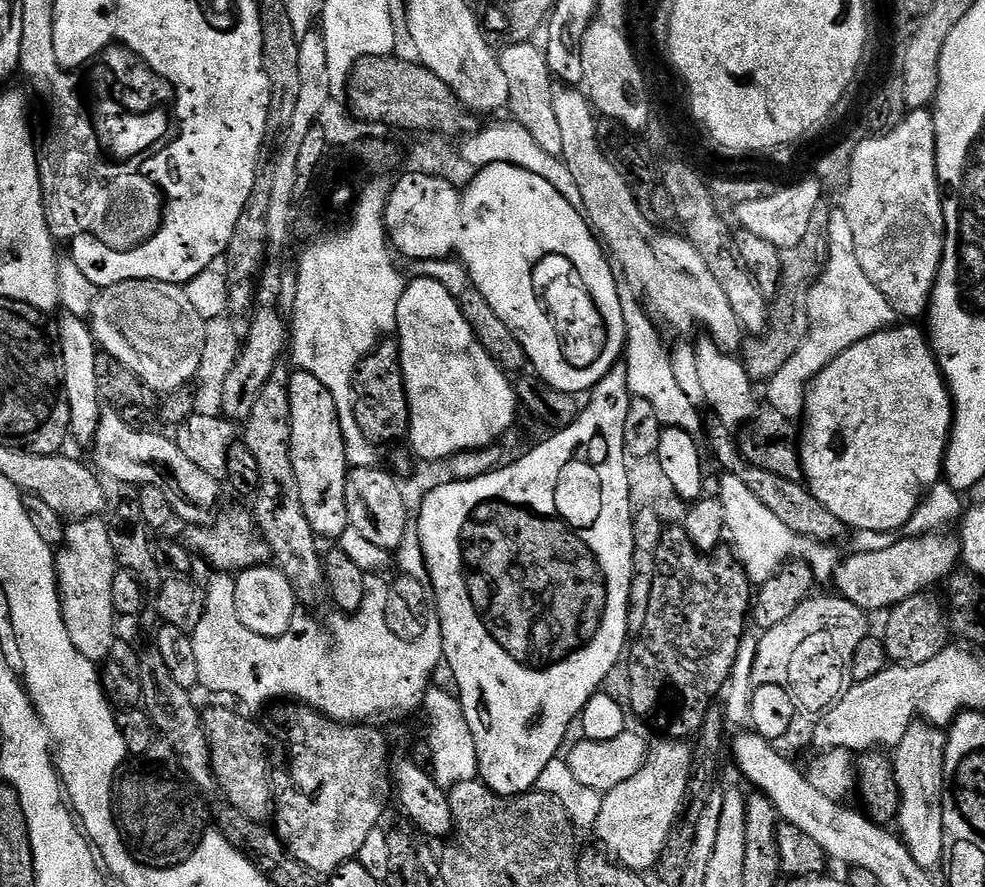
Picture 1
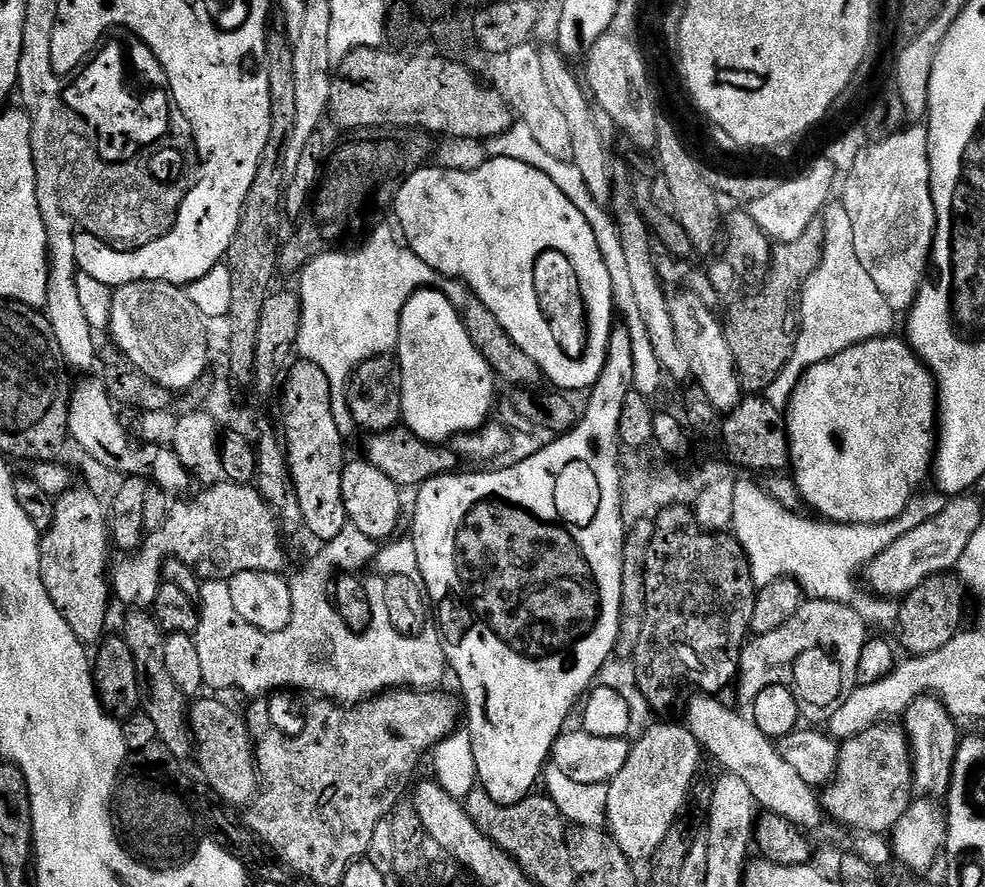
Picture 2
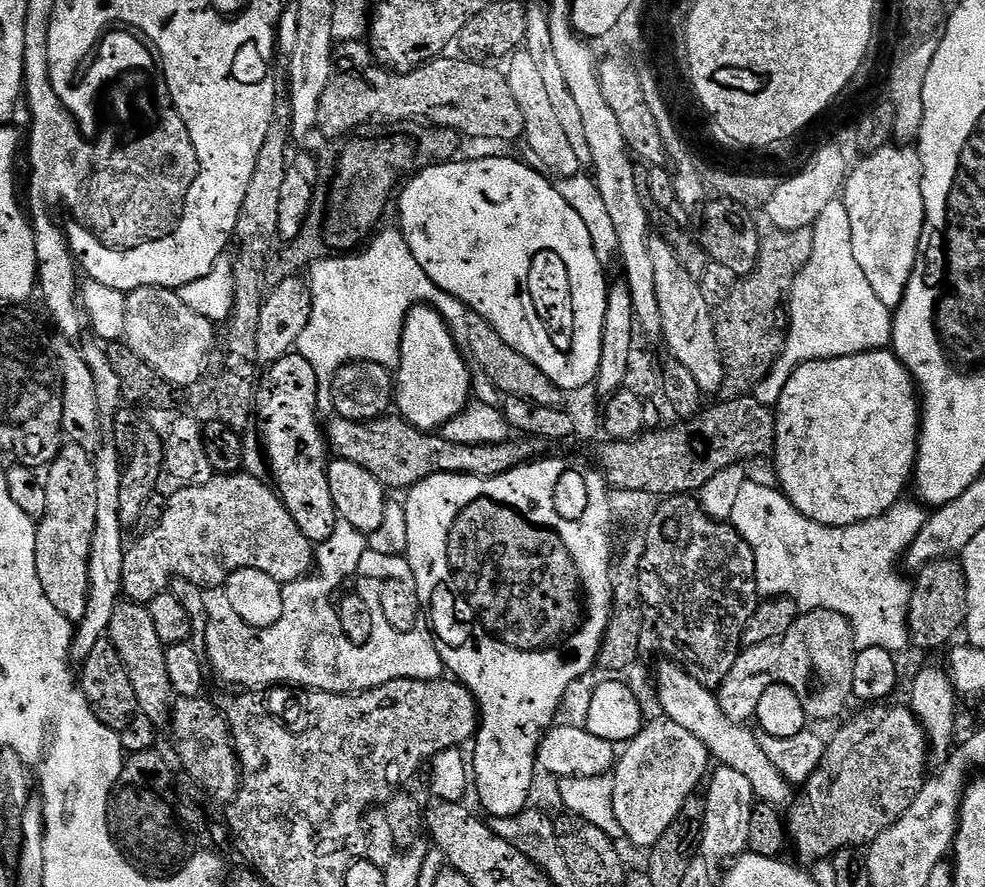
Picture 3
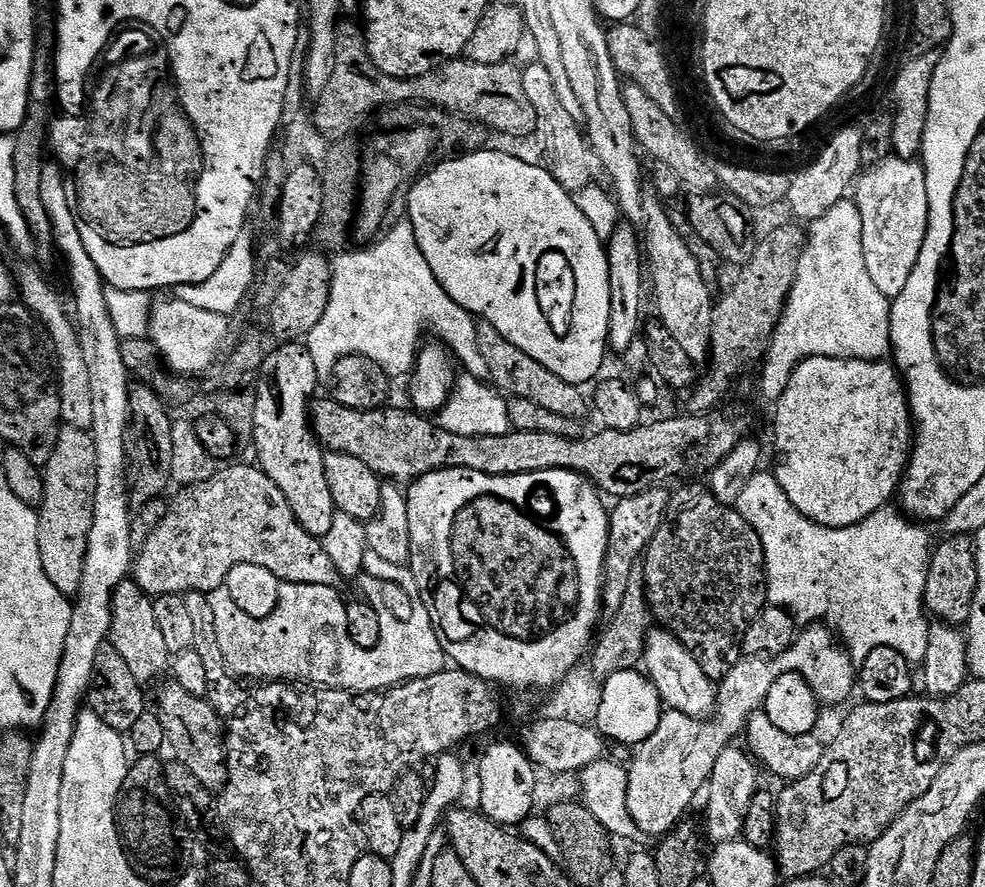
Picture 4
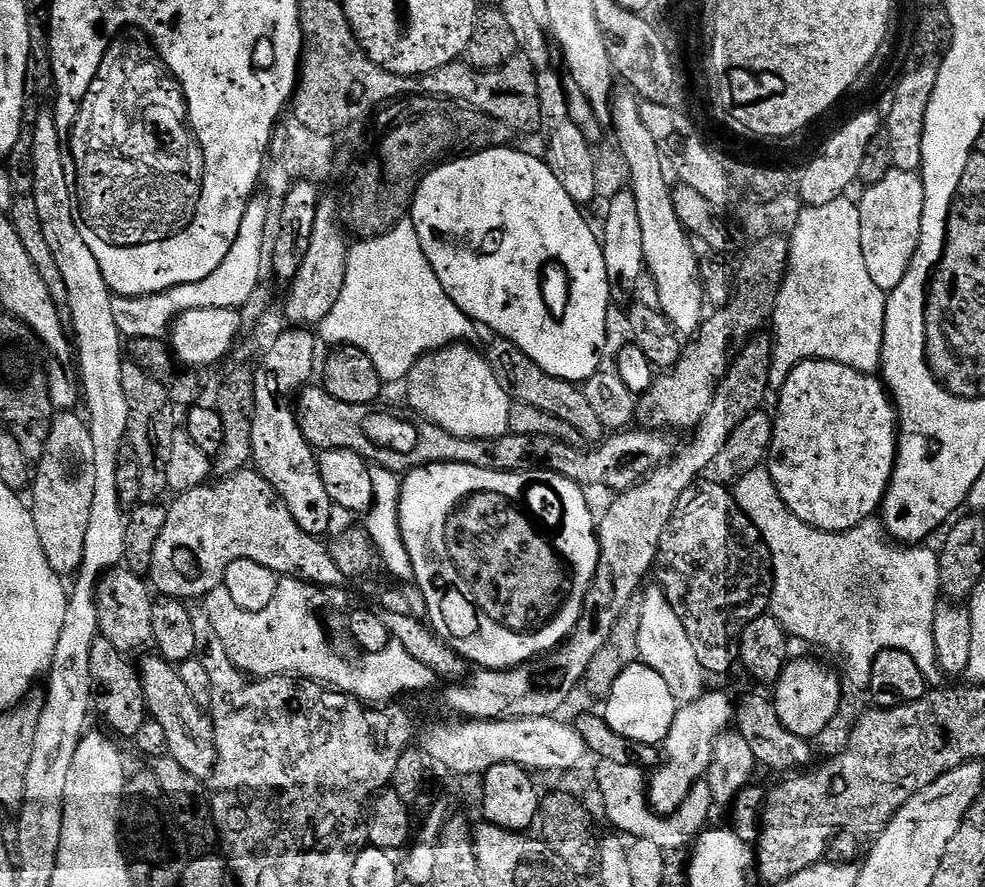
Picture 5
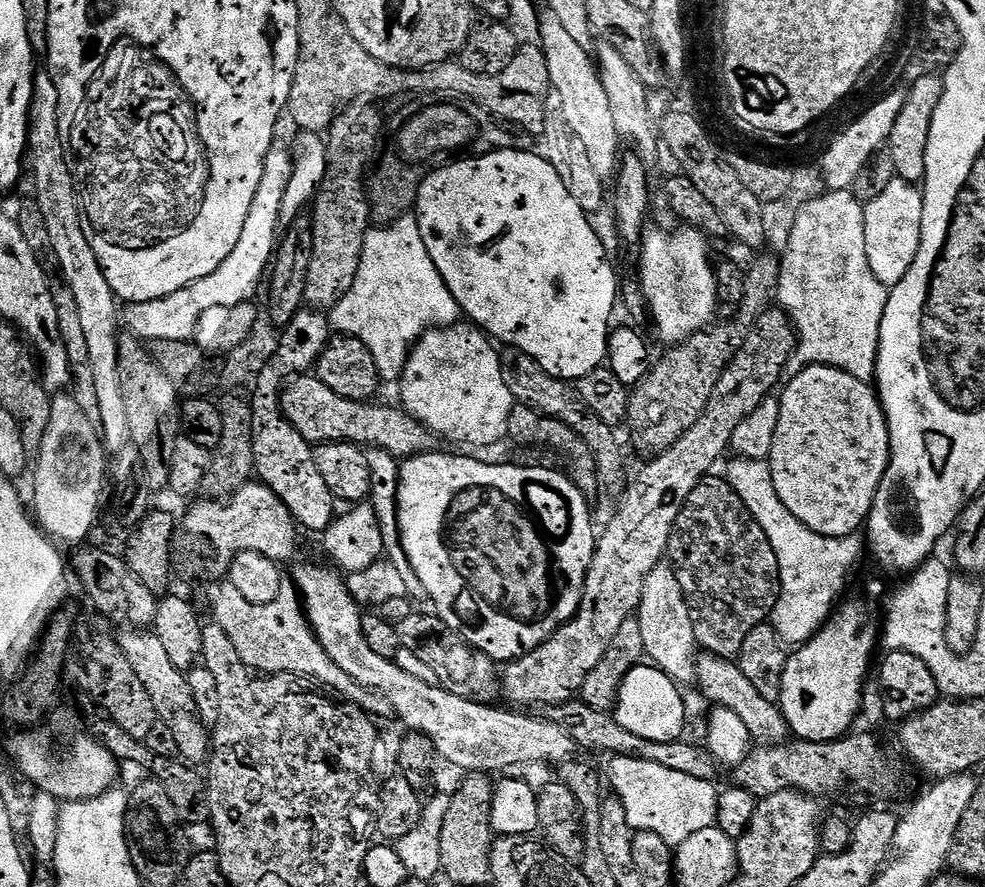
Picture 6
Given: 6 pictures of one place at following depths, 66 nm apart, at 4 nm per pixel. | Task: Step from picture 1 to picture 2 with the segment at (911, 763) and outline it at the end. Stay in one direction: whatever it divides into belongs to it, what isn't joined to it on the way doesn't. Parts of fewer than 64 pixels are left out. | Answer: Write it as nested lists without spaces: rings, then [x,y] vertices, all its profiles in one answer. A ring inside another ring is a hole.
[[[931,694],[917,697],[915,704],[905,712],[904,729],[910,741],[914,787],[919,795],[922,793],[941,797],[947,793],[960,741],[960,733],[958,734],[955,724],[957,723],[949,715],[945,705]]]

